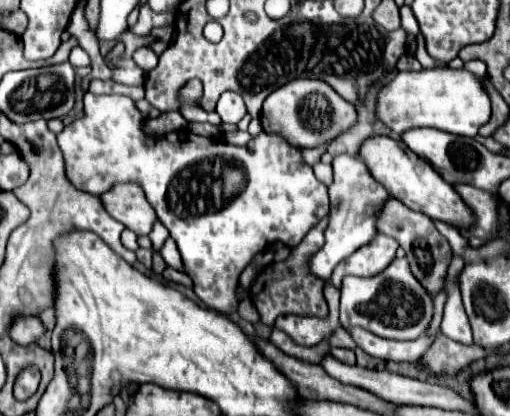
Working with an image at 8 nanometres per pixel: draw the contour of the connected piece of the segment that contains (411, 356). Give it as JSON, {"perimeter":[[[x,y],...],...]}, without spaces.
{"perimeter":[[[350,327],[346,331],[352,335],[360,349],[372,357],[386,361],[418,361],[424,351],[428,351],[428,345],[436,341],[436,335],[422,335],[414,341],[388,341],[362,327]]]}

